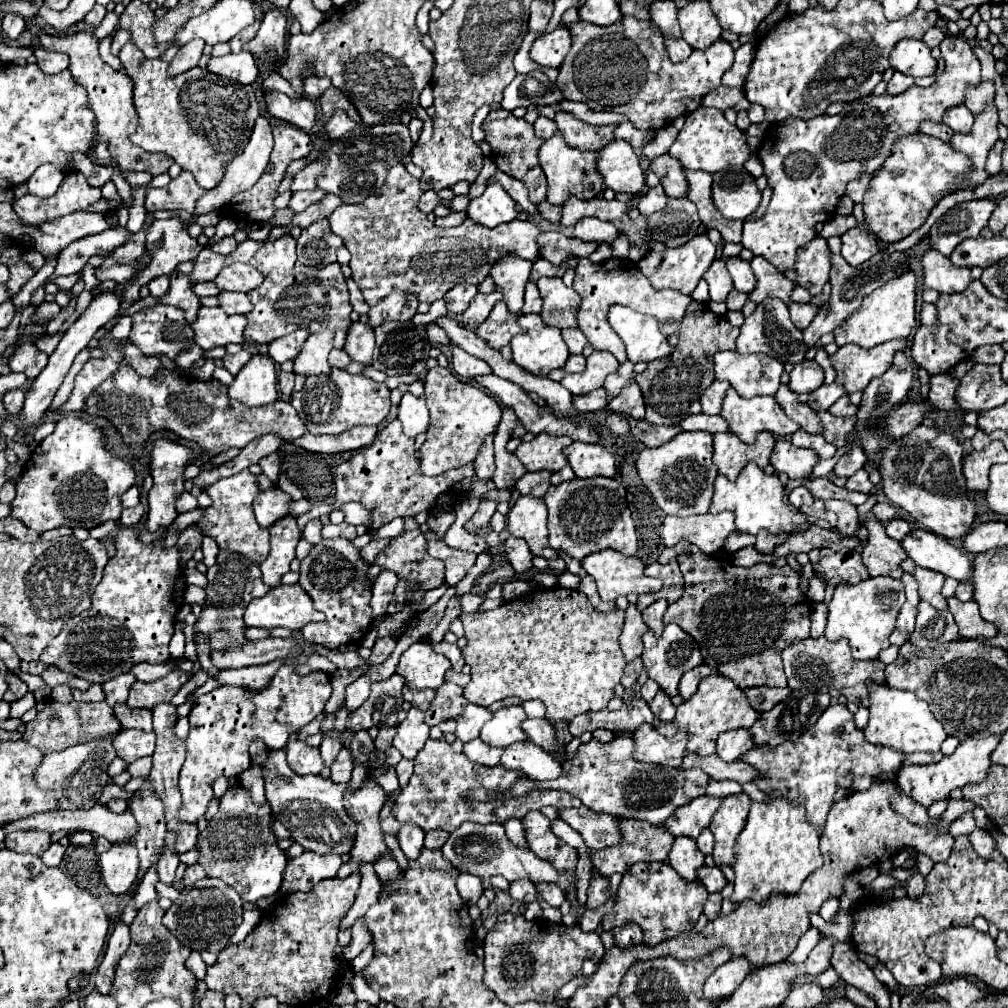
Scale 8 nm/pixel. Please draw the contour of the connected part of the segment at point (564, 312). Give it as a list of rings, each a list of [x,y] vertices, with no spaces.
[[[541,278],[537,282],[543,308],[541,318],[545,324],[555,328],[577,328],[577,310],[581,304],[579,294],[573,288],[567,288],[563,280],[557,278]]]

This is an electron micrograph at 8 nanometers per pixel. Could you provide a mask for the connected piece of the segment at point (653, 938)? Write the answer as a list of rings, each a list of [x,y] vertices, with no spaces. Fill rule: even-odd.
[[[637,862],[633,868],[629,868],[629,872],[623,874],[613,910],[603,916],[601,924],[605,932],[611,932],[615,926],[635,922],[643,931],[645,944],[659,944],[661,940],[671,940],[673,936],[689,932],[701,916],[707,896],[709,892],[699,880],[683,880],[665,862]]]

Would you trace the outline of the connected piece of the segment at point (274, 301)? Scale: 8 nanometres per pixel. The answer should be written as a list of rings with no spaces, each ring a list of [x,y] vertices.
[[[283,234],[281,238],[263,244],[249,264],[257,268],[265,280],[259,288],[247,294],[253,310],[247,314],[249,324],[245,328],[245,340],[269,344],[291,334],[295,328],[305,328],[309,334],[315,334],[321,328],[331,330],[333,326],[335,348],[343,348],[345,334],[351,324],[349,314],[353,308],[349,304],[347,282],[337,262],[325,268],[309,268],[299,264],[295,258],[295,238],[291,234]]]

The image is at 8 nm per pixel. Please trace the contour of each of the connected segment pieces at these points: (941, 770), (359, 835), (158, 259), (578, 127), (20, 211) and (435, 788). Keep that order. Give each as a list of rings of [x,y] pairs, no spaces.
[[[987,736],[987,738],[967,738],[963,740],[957,750],[951,756],[943,756],[941,762],[937,764],[929,764],[929,766],[905,766],[897,772],[897,786],[911,796],[915,802],[919,802],[921,806],[931,806],[937,800],[945,800],[949,796],[951,790],[955,788],[963,788],[967,784],[973,782],[981,782],[991,766],[991,752],[993,748],[999,744],[999,736]]]
[[[369,774],[363,780],[359,790],[345,792],[345,810],[349,812],[349,818],[353,818],[353,822],[357,824],[357,832],[355,832],[355,844],[351,848],[351,862],[343,864],[339,868],[337,878],[347,878],[353,870],[357,870],[361,866],[361,862],[375,862],[379,856],[391,854],[391,850],[383,842],[383,832],[379,826],[379,810],[385,804],[385,800],[387,800],[387,794],[383,792],[383,788],[373,778],[369,778]]]
[[[169,218],[169,220],[155,220],[149,230],[147,230],[147,246],[159,246],[151,252],[153,260],[151,264],[141,272],[137,274],[134,282],[124,282],[123,284],[117,284],[115,287],[115,292],[118,296],[121,296],[122,301],[137,301],[140,299],[140,288],[145,286],[149,280],[157,278],[157,276],[163,276],[163,274],[171,274],[181,262],[187,262],[187,260],[195,260],[197,254],[203,250],[203,246],[191,238],[187,234],[187,230],[183,228],[183,222],[179,218]]]
[[[563,110],[557,112],[555,122],[557,122],[557,130],[563,134],[565,142],[571,148],[577,148],[581,152],[589,152],[589,150],[597,152],[615,138],[613,136],[615,126],[591,126]]]
[[[69,172],[55,196],[37,198],[37,196],[25,194],[23,198],[17,198],[15,210],[23,224],[39,226],[47,220],[55,220],[55,218],[85,210],[87,206],[95,204],[101,198],[99,192],[101,192],[99,188],[93,188],[87,184],[81,172]]]
[[[429,738],[423,750],[415,756],[415,772],[409,784],[401,790],[401,796],[395,800],[393,816],[397,816],[399,822],[413,822],[425,832],[433,828],[453,832],[467,820],[481,822],[481,824],[489,824],[489,822],[505,824],[509,818],[523,820],[527,812],[541,810],[543,806],[553,806],[553,808],[579,808],[581,806],[581,800],[577,800],[575,796],[567,792],[543,790],[543,788],[533,788],[521,798],[509,798],[509,800],[501,800],[501,796],[493,796],[493,800],[487,800],[487,802],[467,799],[469,791],[477,790],[477,788],[485,788],[489,794],[503,794],[521,778],[527,778],[527,776],[523,772],[507,770],[503,766],[487,768],[481,764],[473,764],[465,754],[453,752],[451,744],[447,744],[445,740]]]

